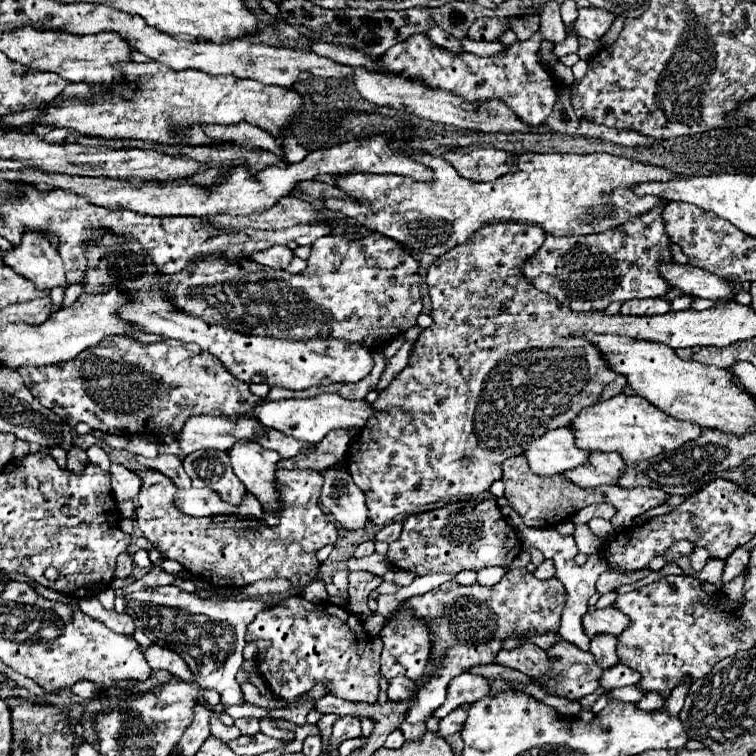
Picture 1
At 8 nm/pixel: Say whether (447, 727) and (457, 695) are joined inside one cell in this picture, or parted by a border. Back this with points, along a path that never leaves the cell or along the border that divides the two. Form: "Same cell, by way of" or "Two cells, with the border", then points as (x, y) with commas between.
Two cells, with the border (438, 720), (445, 718), (446, 716), (448, 716), (448, 714), (450, 714), (450, 712), (453, 712), (456, 708), (459, 708), (460, 706), (471, 704)

